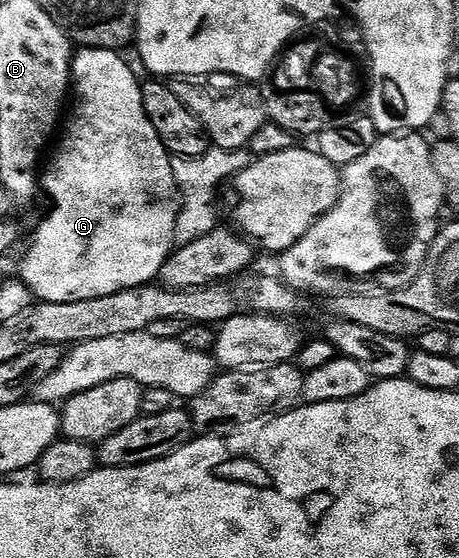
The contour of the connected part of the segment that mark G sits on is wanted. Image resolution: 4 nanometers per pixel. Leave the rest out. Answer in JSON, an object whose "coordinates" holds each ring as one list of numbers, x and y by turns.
{"coordinates":[[78,48,73,55,73,75,71,78,71,108,63,121,63,128,56,138,57,150,53,158,44,166,39,177,39,185,43,197,49,200,49,214,41,221,41,226,34,231,29,241,26,262,23,263,20,278,26,287,40,300,47,303,75,303,83,299,95,299,103,295,115,295,124,289,134,289,140,285,156,282,161,275,163,263,172,255,175,248,175,231,177,230,177,214,179,212,179,194,175,175,173,174,173,157,164,143,159,139,155,127,151,127,151,119,147,119,147,111,143,111,142,82,137,81,133,69,124,61,120,52,112,49]]}

